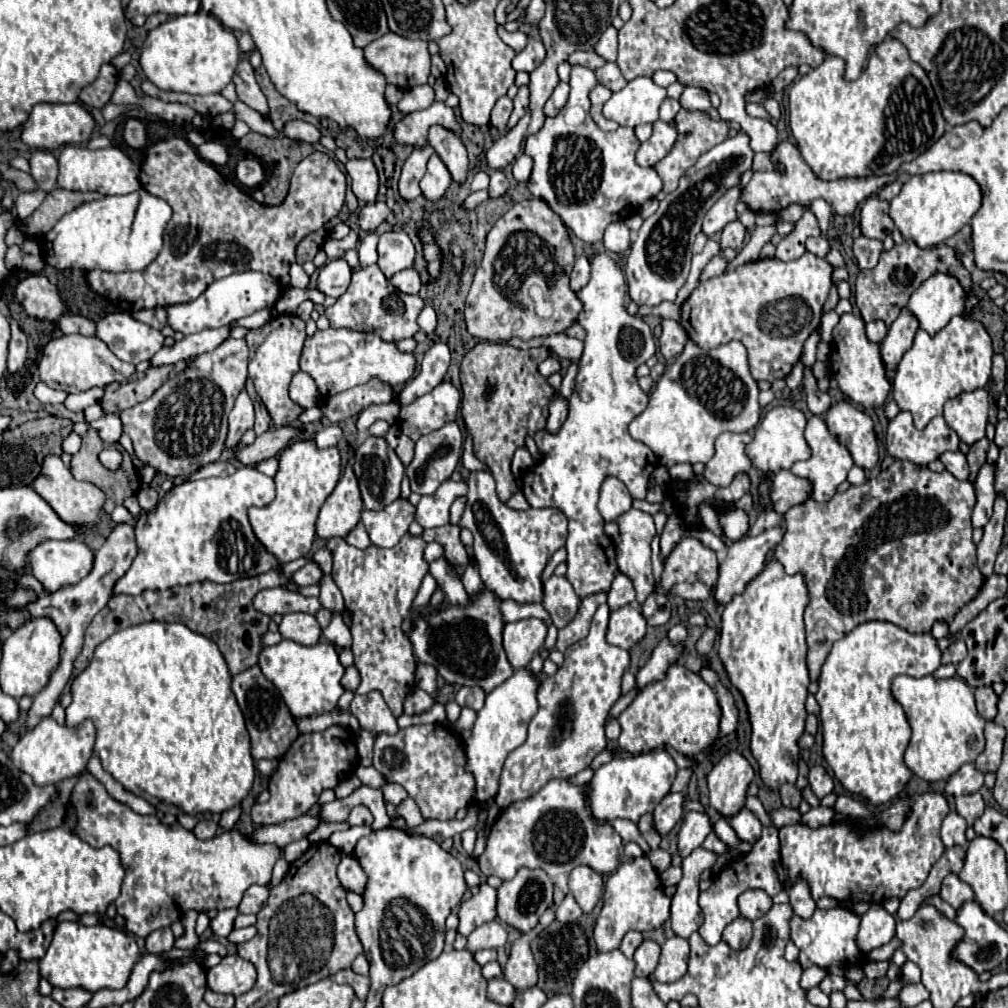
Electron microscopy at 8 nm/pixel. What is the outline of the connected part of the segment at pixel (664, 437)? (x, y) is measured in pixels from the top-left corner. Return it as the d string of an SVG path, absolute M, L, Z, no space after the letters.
M687 341L683 353L675 359L673 367L667 369L653 387L647 409L631 421L629 433L633 439L645 443L665 467L671 467L675 463L693 465L693 463L707 463L713 457L713 443L719 433L723 431L747 433L755 429L759 417L761 417L759 387L749 373L747 349L743 349L739 341L729 341L727 345L721 345L717 349L703 351L693 341Z

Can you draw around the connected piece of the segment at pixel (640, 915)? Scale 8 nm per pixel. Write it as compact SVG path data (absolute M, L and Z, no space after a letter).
M647 857L633 859L633 861L623 861L615 873L611 873L605 881L605 891L603 891L603 907L597 917L595 929L593 929L593 939L597 943L599 951L611 951L621 945L623 935L631 929L635 931L653 931L659 929L667 919L669 919L669 907L671 901L665 897L663 883L653 869L651 861Z

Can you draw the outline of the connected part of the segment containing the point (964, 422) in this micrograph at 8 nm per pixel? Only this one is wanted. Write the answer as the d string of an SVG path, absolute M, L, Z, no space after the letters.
M975 389L947 401L943 417L949 423L949 427L955 429L961 441L973 445L975 441L985 437L987 409L989 393L985 389Z

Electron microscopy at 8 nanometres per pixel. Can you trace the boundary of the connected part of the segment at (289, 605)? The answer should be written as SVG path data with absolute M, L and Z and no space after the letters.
M275 587L275 589L263 589L255 595L253 605L257 611L265 613L265 615L285 615L291 611L303 611L303 613L311 613L315 615L321 607L317 597L305 597L301 593L289 591L287 587Z

